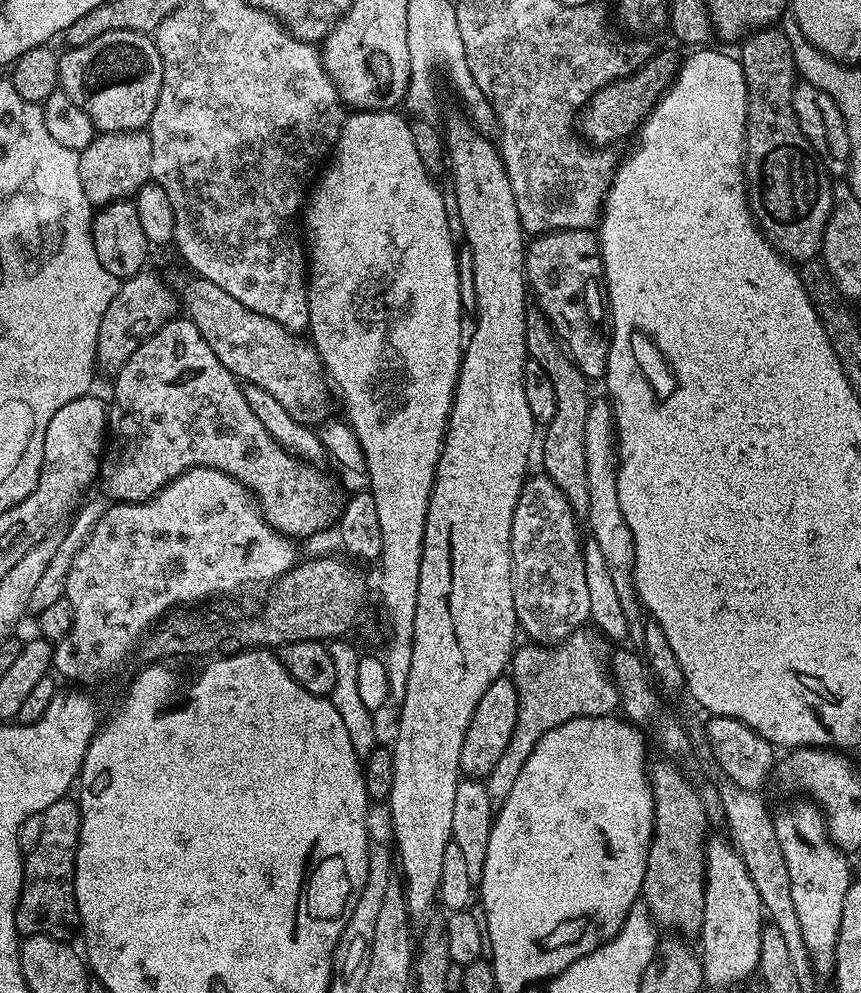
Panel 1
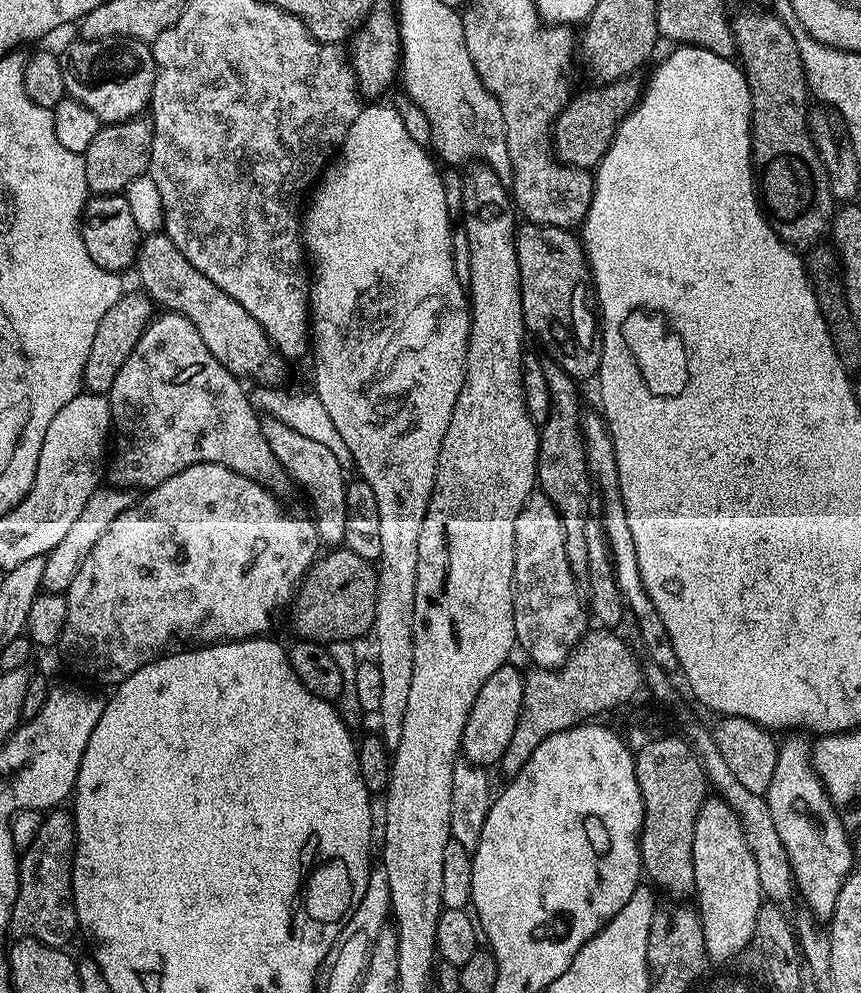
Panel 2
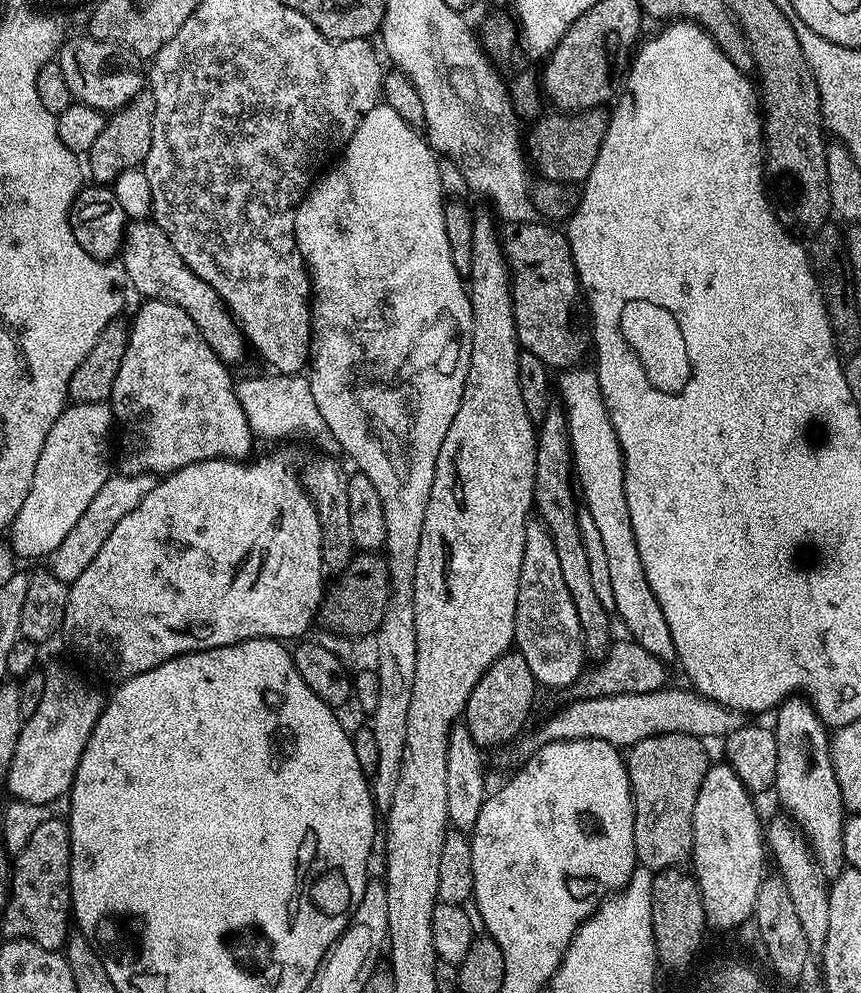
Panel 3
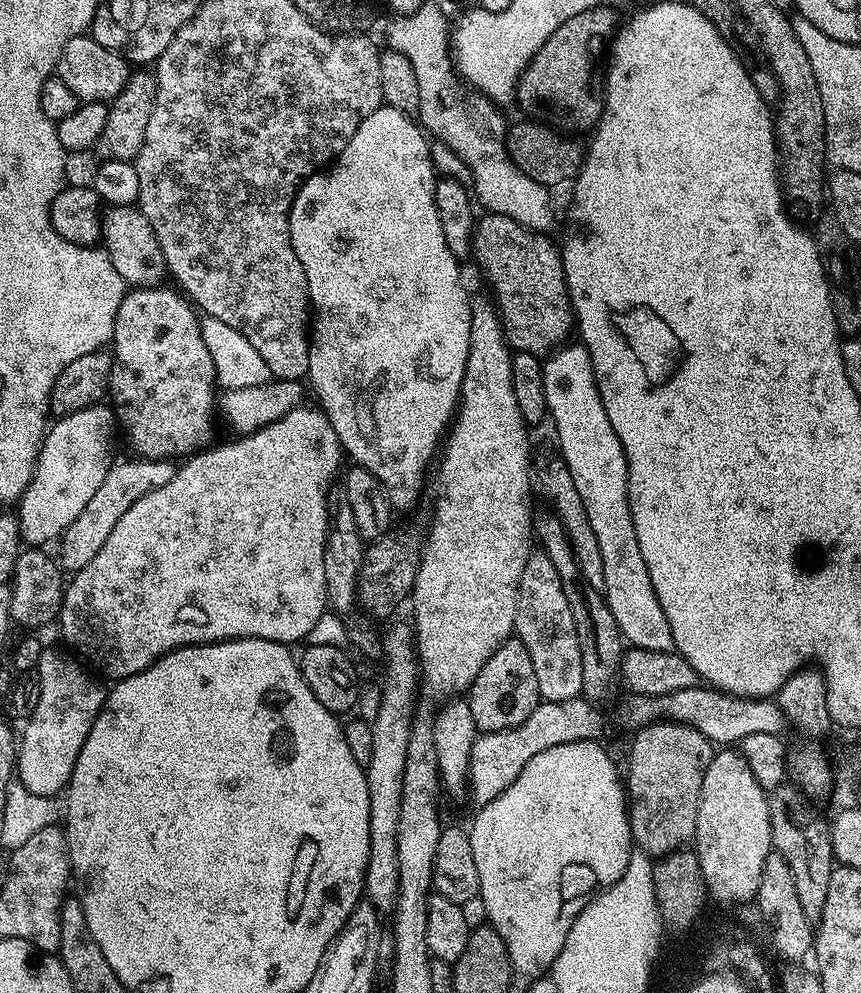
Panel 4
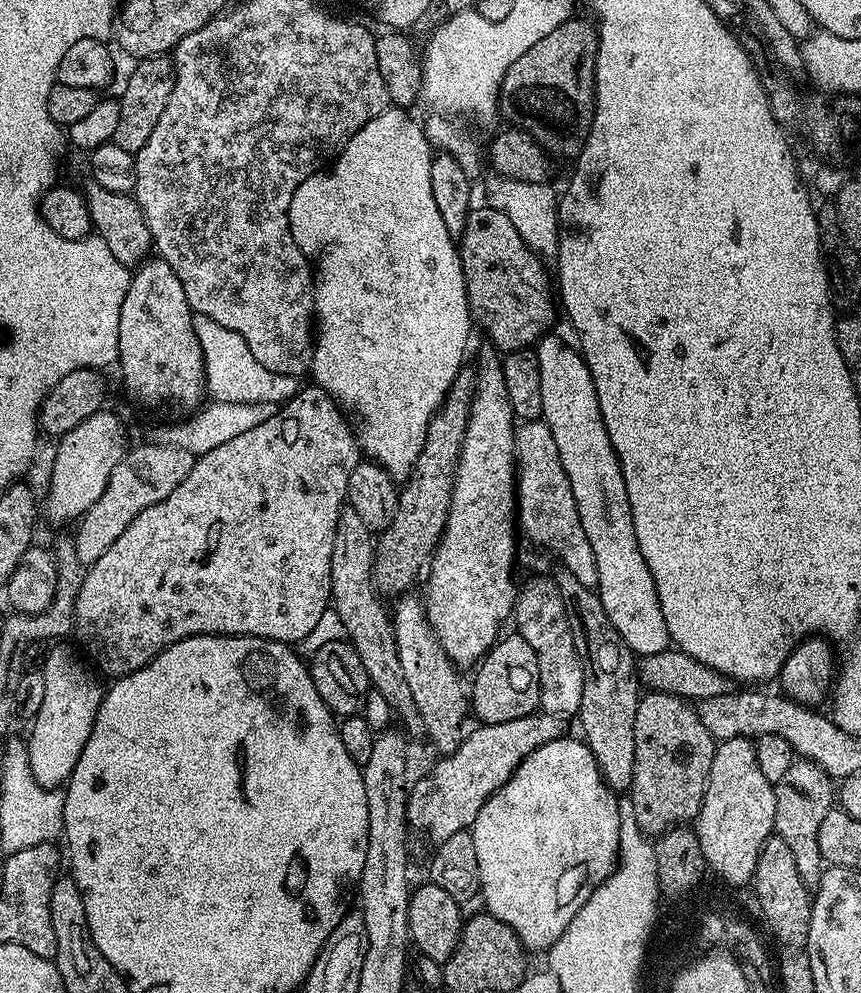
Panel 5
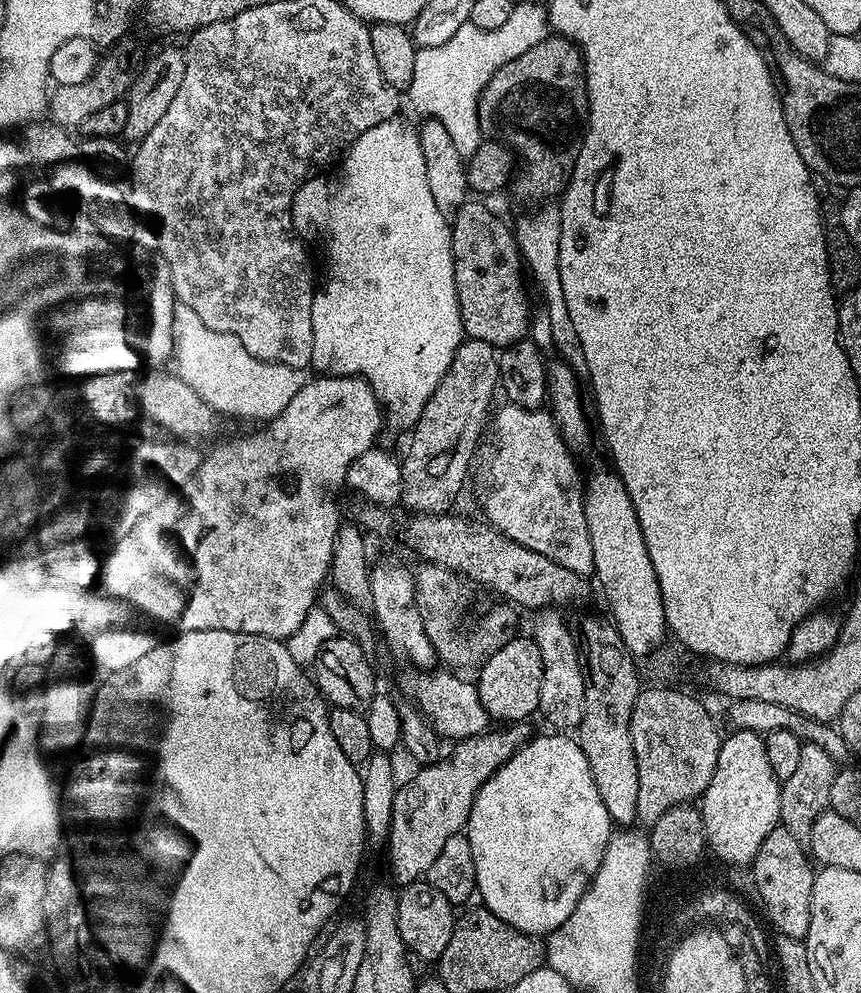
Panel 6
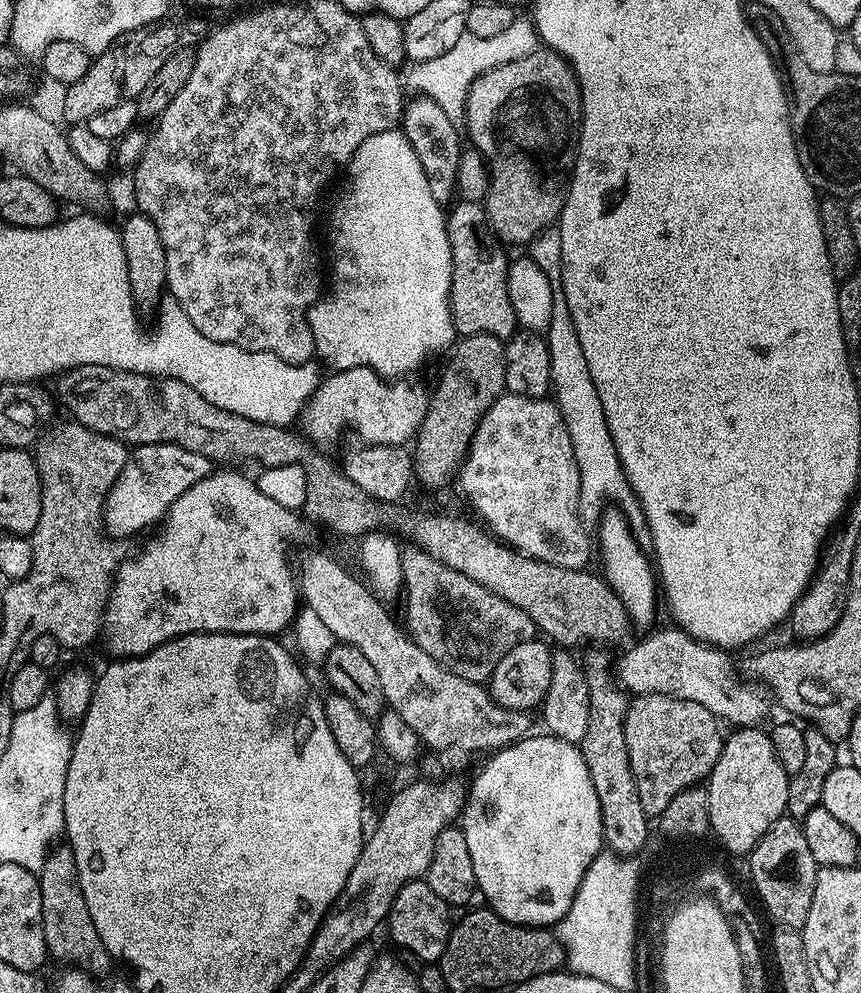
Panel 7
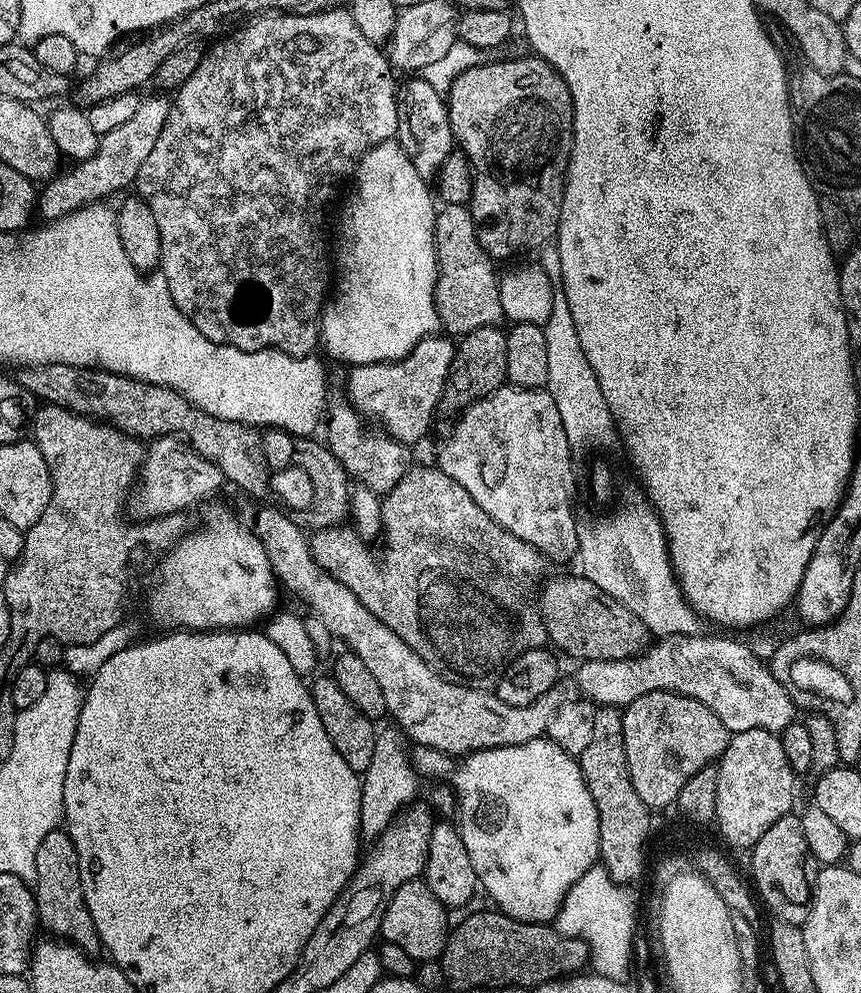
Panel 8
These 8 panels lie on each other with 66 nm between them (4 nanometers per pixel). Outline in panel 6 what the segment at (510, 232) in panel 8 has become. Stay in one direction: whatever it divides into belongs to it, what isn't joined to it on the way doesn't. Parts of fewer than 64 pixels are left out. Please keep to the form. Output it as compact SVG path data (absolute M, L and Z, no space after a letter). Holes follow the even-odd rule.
M550 34L538 42L538 46L530 46L526 54L518 54L514 62L506 62L506 66L490 78L480 95L480 118L519 157L518 171L511 185L513 194L520 200L540 200L536 202L548 202L559 197L572 178L584 135L584 123L588 119L588 83L584 77L584 58L580 49L571 40Z

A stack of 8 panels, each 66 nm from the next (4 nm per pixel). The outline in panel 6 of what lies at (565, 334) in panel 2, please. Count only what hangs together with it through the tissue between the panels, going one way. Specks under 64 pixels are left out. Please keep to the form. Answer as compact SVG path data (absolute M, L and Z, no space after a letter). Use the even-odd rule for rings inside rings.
M469 199L466 204L462 205L456 216L450 221L458 306L462 314L465 337L481 340L491 344L497 350L503 350L529 335L534 308L528 305L528 292L524 289L526 272L522 267L515 231L510 224L499 220L486 205L479 204L475 199Z

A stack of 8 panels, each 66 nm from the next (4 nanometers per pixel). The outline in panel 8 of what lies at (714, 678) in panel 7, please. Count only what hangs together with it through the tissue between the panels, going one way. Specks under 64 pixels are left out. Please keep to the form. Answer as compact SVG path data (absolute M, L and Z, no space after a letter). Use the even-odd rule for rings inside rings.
M665 636L644 649L639 656L631 656L628 660L585 660L577 663L576 673L572 680L576 688L585 696L585 701L605 708L623 709L634 698L642 698L642 694L651 692L677 692L686 698L694 698L702 702L726 726L730 734L761 728L767 732L779 733L788 724L793 723L798 709L792 703L790 694L774 678L771 667L764 664L740 640L731 640L728 636Z

